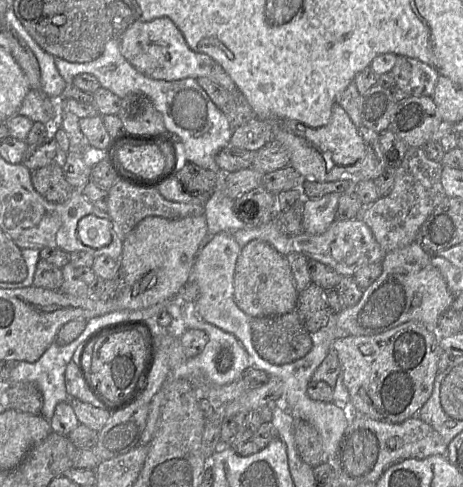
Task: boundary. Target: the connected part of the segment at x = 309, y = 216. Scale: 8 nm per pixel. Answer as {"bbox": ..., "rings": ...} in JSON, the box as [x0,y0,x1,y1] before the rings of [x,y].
{"bbox":[303,193,341,234],"rings":[[[328,193],[320,198],[303,200],[303,231],[322,234],[336,220],[336,209],[341,193]]]}

